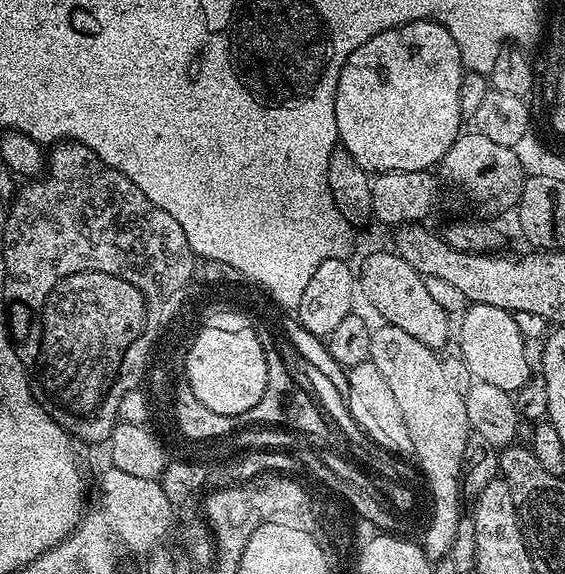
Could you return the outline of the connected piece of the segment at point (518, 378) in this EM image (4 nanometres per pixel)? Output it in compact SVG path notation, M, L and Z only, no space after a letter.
M470 304L457 327L457 342L474 380L512 393L531 376L526 340L515 324L512 312L493 305Z

